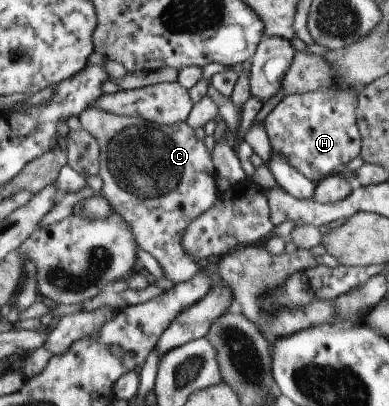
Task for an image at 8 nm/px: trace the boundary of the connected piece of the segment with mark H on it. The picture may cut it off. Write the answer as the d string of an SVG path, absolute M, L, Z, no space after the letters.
M347 89L284 94L264 119L268 143L294 169L316 184L320 178L339 173L343 164L359 154L355 105L355 95Z

